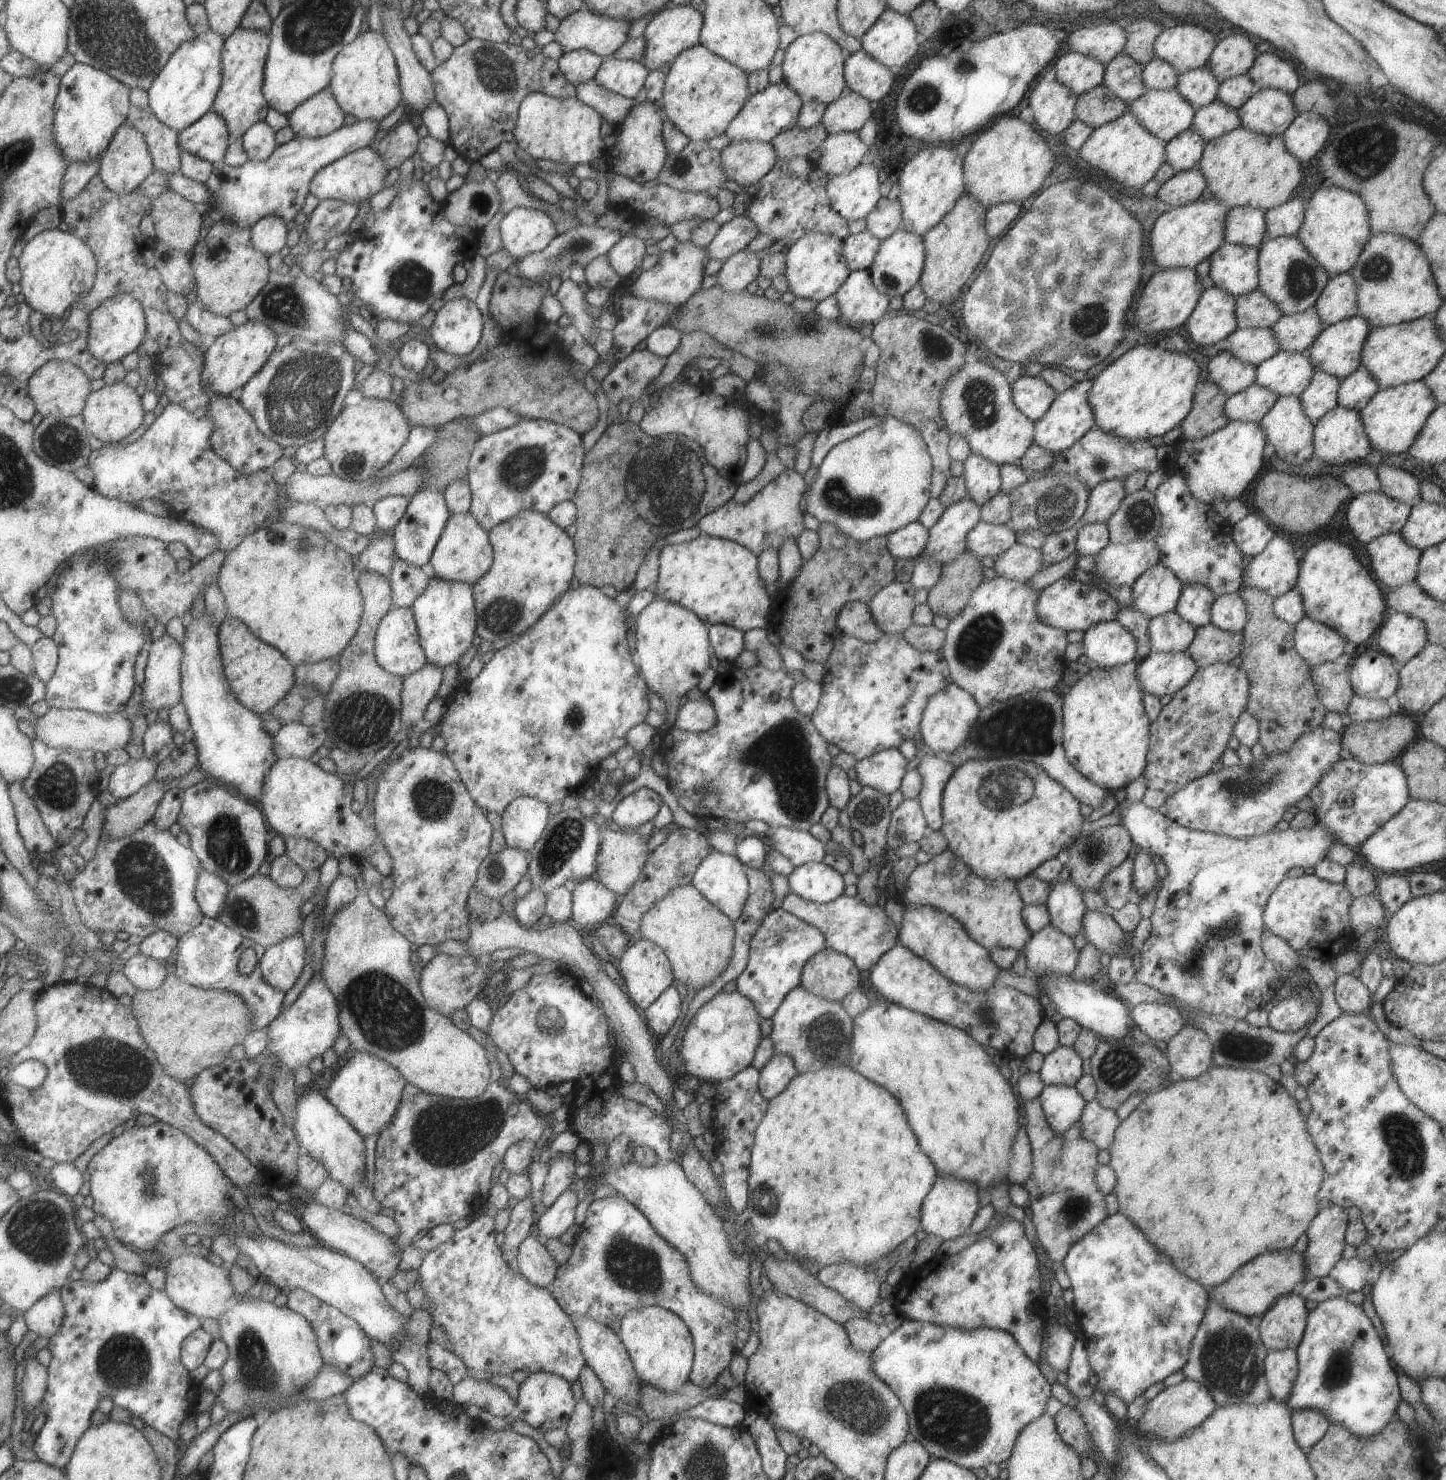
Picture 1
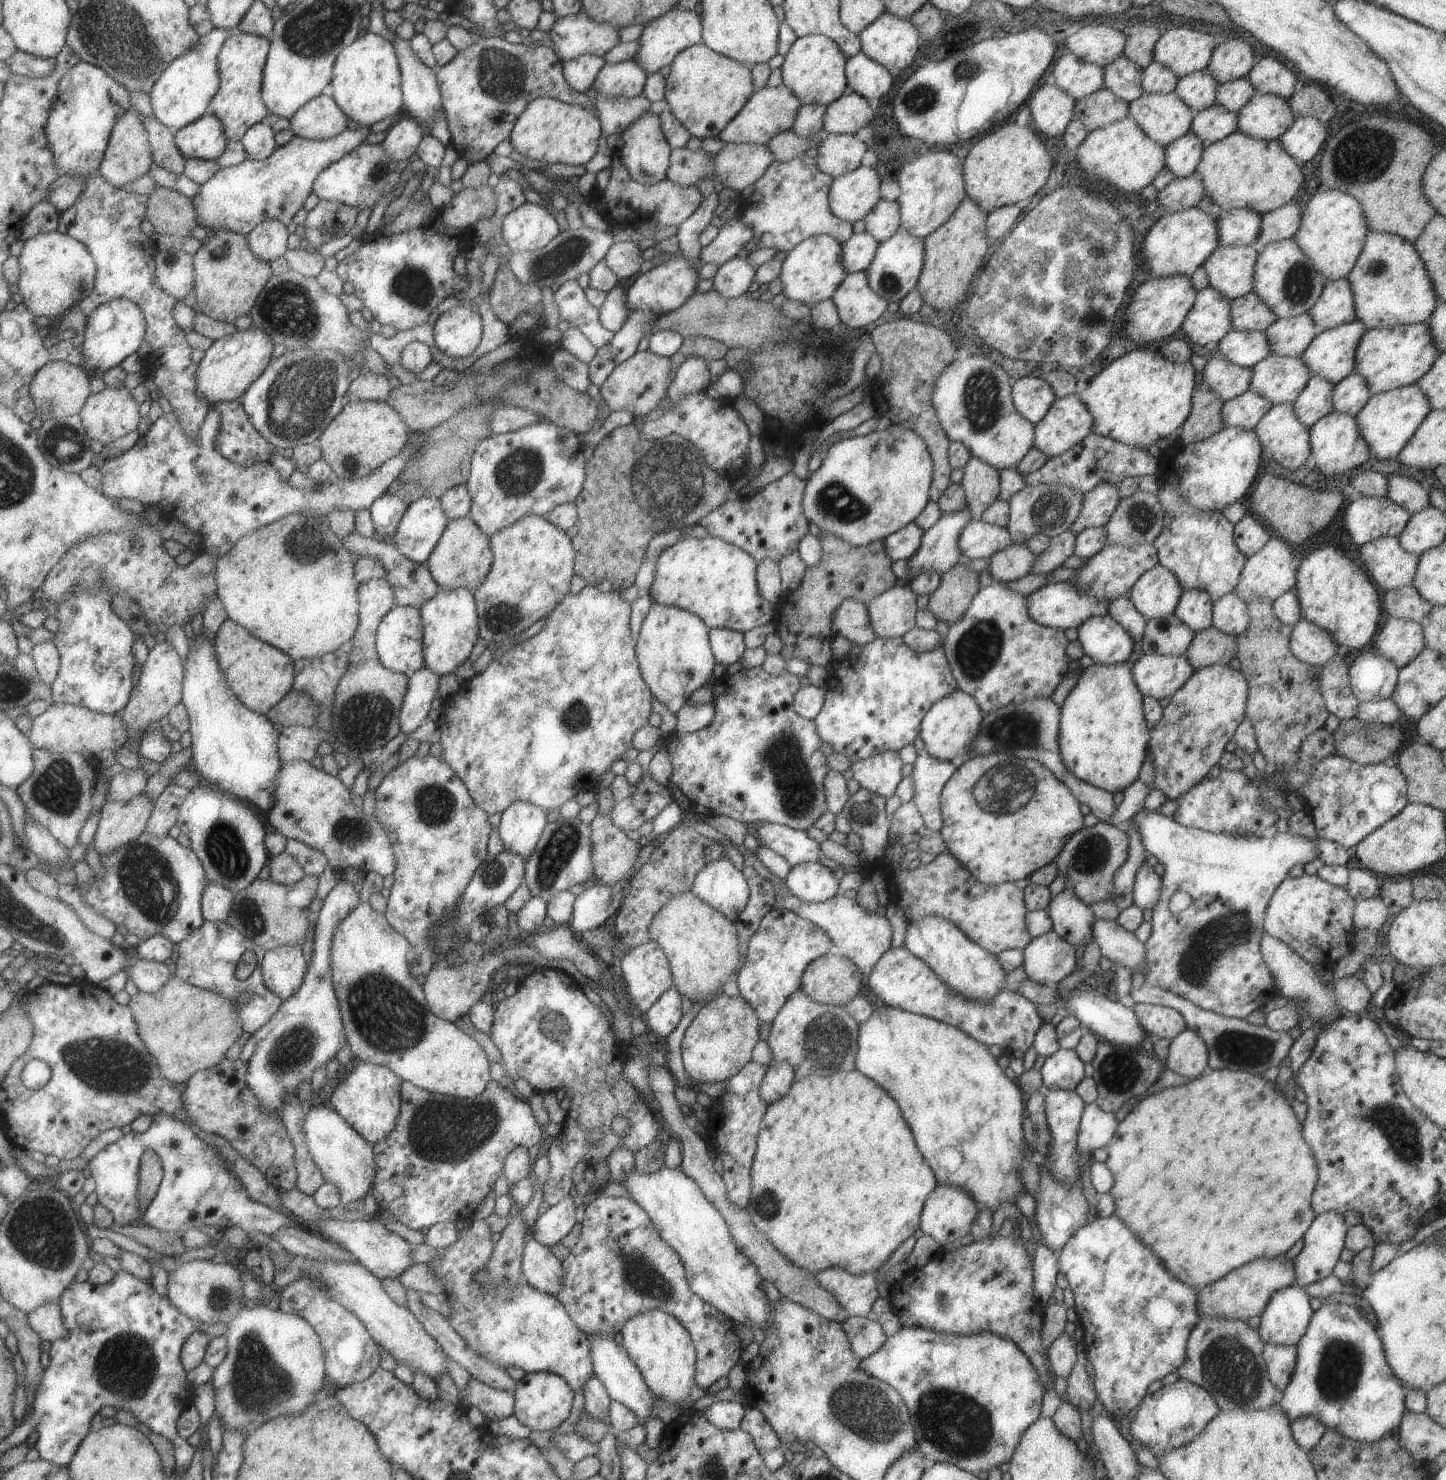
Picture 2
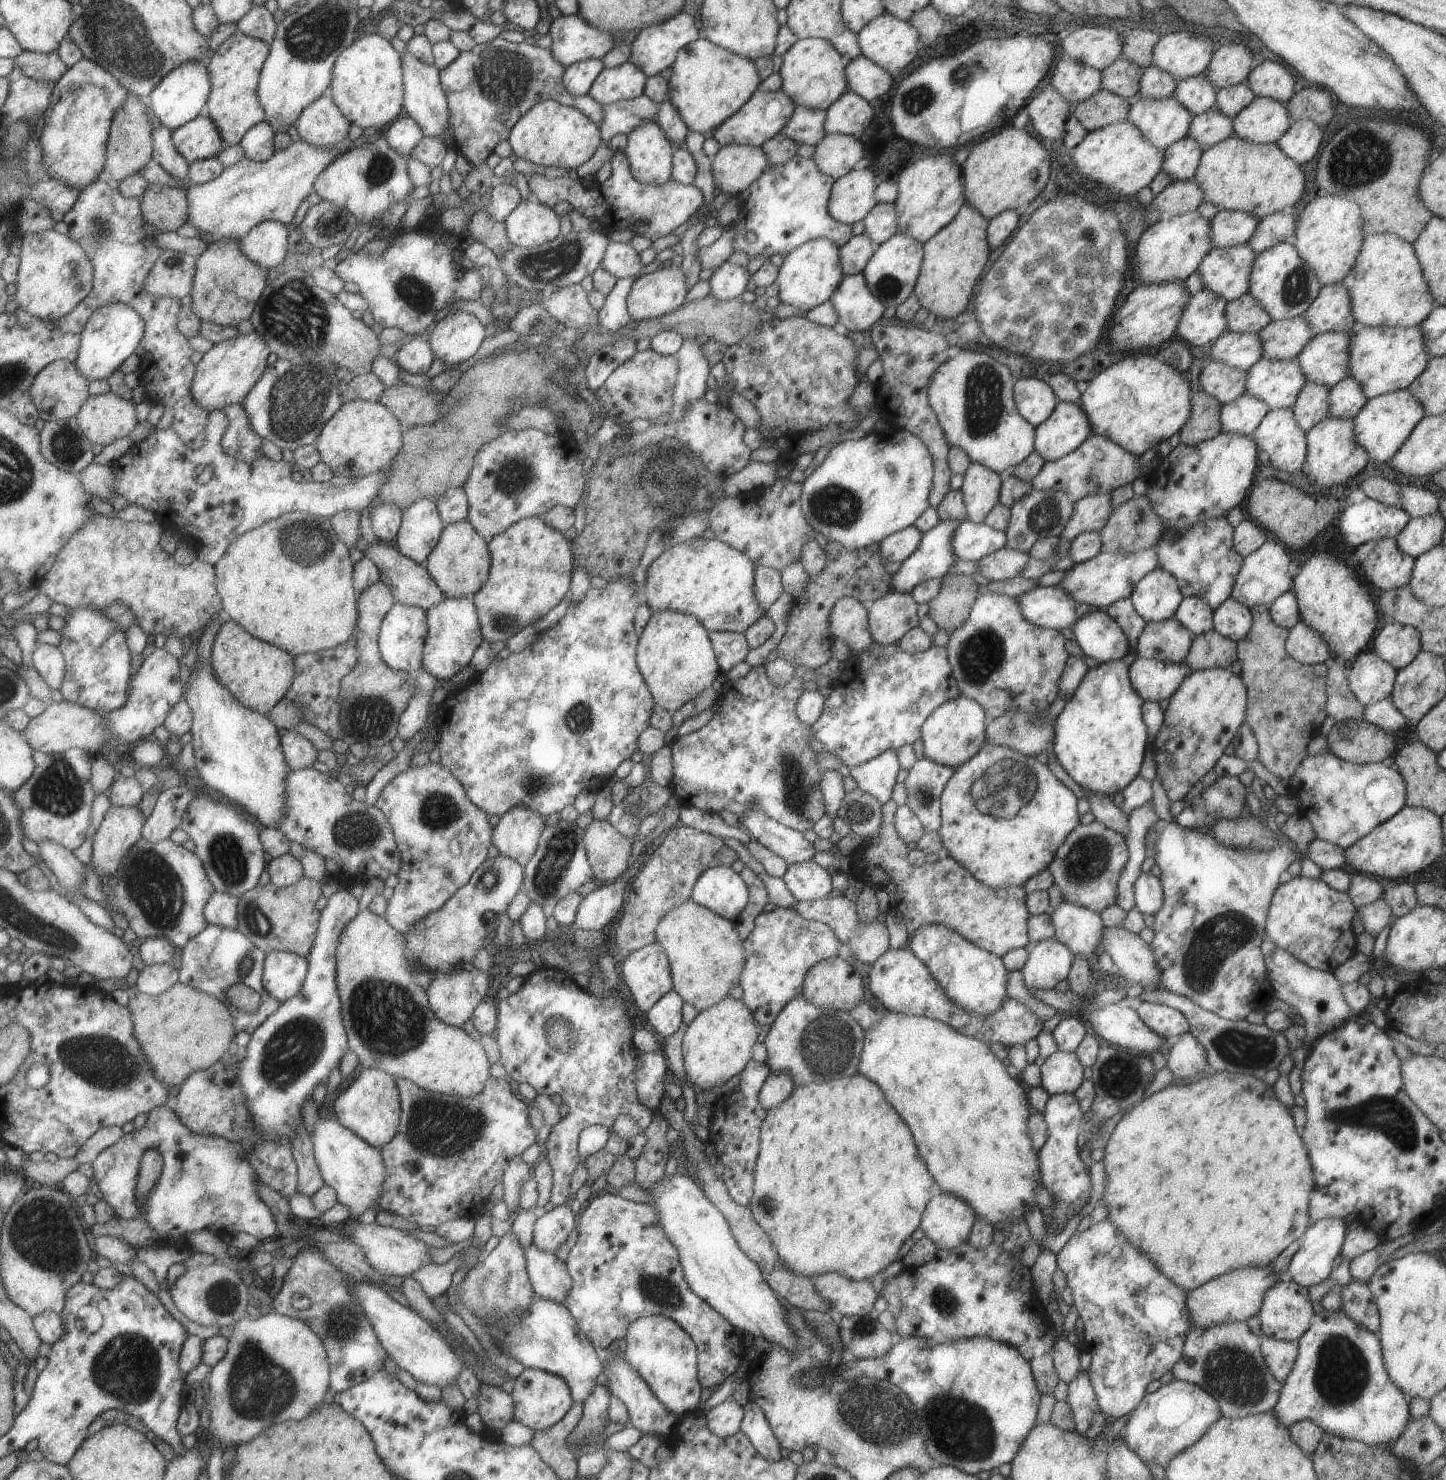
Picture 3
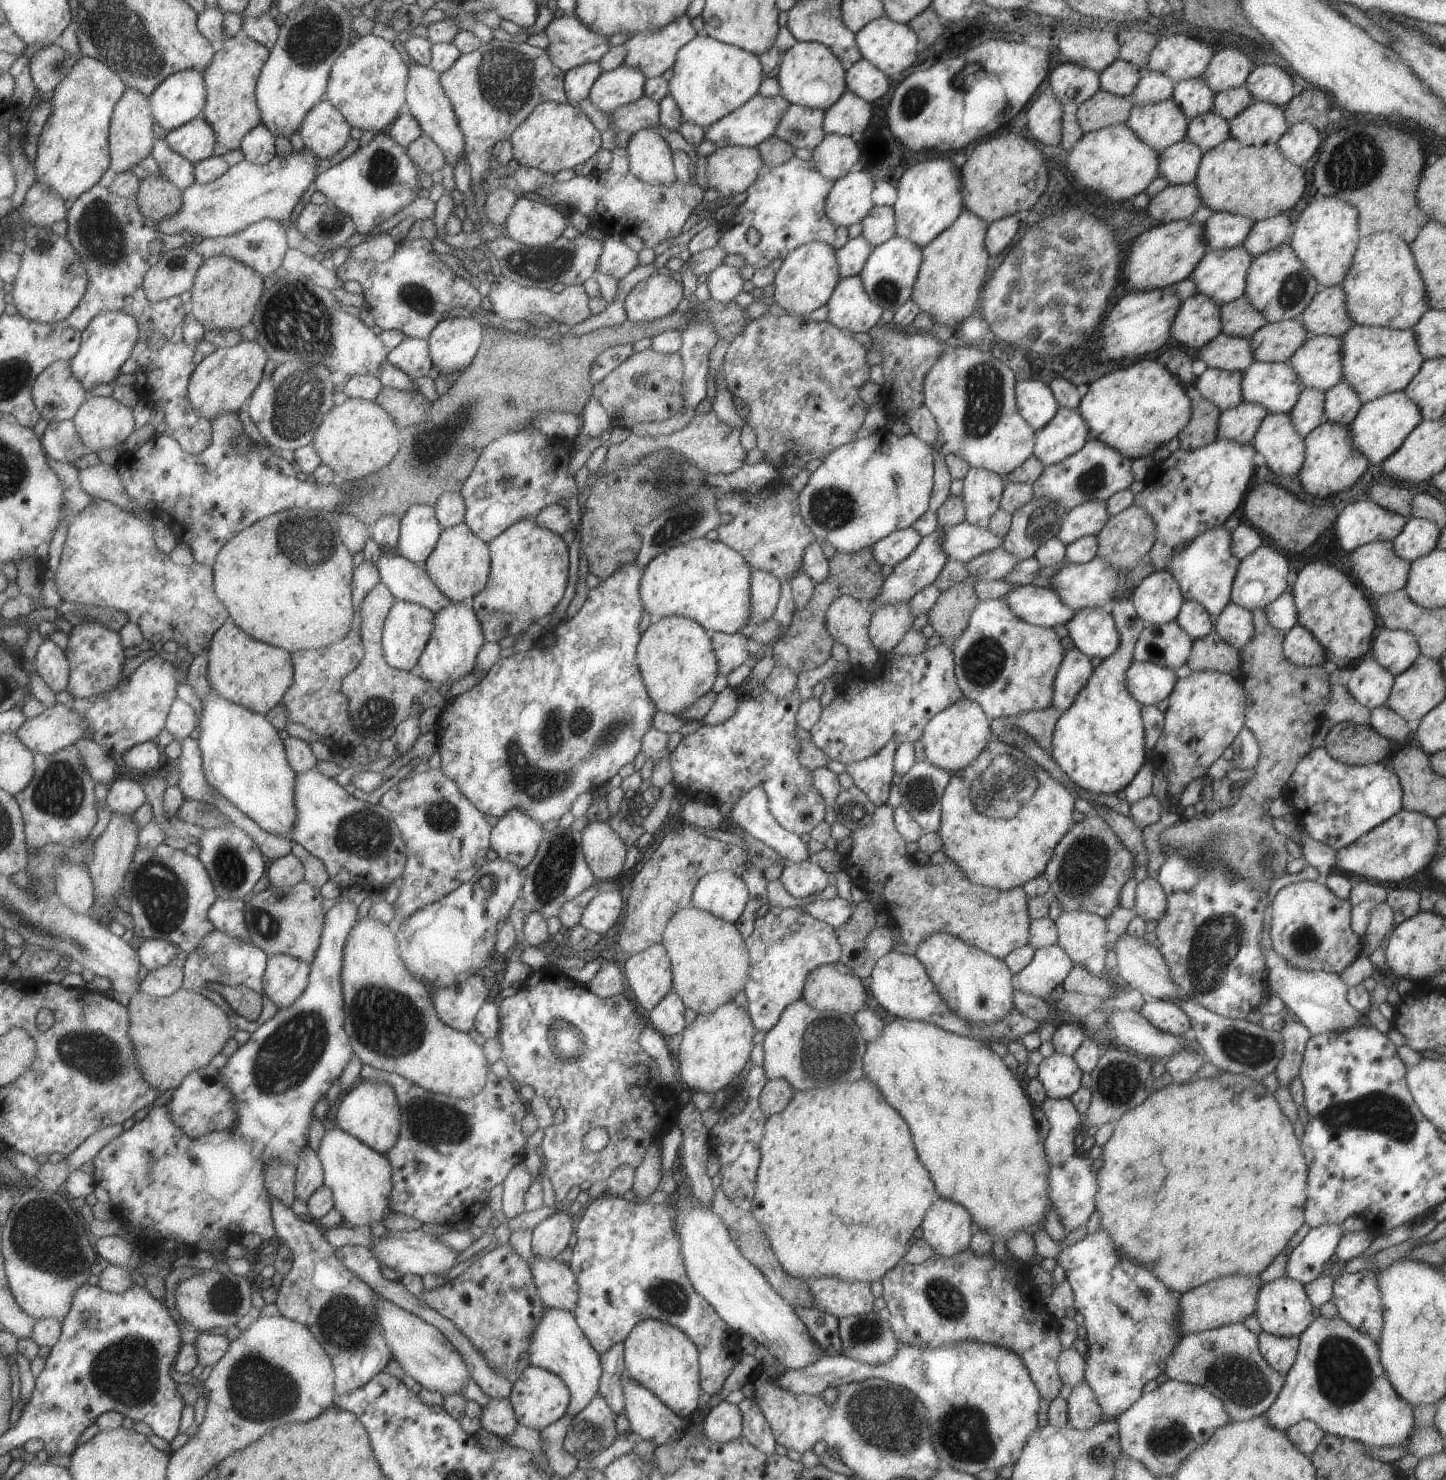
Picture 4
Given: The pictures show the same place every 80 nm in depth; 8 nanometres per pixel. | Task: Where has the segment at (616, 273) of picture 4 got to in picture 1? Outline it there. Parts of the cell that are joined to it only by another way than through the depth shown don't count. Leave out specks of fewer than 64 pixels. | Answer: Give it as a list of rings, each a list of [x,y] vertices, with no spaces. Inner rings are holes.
[[[623,235],[606,252],[606,257],[611,268],[621,278],[633,274],[641,266],[645,256],[645,243],[631,235]]]

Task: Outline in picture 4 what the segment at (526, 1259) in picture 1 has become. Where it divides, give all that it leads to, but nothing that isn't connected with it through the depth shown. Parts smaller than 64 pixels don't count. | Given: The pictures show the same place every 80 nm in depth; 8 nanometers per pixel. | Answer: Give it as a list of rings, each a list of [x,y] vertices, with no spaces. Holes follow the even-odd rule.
[[[534,1256],[529,1270],[544,1306],[573,1315],[578,1286],[570,1268],[557,1259]]]

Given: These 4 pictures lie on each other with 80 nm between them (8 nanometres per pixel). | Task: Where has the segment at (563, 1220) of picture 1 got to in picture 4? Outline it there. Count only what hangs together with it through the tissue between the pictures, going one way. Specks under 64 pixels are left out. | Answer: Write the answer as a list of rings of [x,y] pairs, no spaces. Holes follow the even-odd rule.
[[[564,1209],[537,1223],[532,1230],[530,1247],[535,1257],[555,1259],[567,1246],[573,1232],[572,1216]]]

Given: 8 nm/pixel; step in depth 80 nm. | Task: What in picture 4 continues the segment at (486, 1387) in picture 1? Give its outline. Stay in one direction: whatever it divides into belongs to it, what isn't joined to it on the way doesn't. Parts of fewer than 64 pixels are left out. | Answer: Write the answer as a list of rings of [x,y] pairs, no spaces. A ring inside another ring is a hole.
[[[490,1399],[478,1419],[481,1427],[501,1440],[506,1439],[519,1425],[508,1399]]]

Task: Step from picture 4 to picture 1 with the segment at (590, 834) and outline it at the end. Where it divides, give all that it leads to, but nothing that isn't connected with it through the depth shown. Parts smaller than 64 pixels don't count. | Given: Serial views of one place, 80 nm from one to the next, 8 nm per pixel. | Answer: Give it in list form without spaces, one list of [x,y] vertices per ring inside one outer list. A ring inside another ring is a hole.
[[[594,813],[599,829],[599,848],[594,858],[596,872],[594,877],[601,884],[605,885],[609,891],[614,892],[617,897],[627,892],[627,889],[635,882],[640,868],[644,865],[649,854],[646,848],[647,839],[640,836],[635,830],[611,830],[605,824],[600,823],[601,814]]]

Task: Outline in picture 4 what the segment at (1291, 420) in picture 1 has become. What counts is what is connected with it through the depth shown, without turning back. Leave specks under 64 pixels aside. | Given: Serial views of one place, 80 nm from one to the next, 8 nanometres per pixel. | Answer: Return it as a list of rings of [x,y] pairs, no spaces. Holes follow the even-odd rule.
[[[1267,413],[1252,438],[1255,452],[1263,456],[1266,466],[1275,475],[1295,476],[1304,461],[1304,440],[1293,428],[1290,416],[1283,413]]]

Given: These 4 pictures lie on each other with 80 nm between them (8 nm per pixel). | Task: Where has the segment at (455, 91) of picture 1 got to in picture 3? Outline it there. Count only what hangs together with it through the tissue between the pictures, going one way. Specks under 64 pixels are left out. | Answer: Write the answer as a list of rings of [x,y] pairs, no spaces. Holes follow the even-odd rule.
[[[499,37],[491,41],[476,44],[471,50],[460,52],[457,58],[445,68],[438,70],[450,112],[450,125],[456,140],[455,151],[462,154],[471,166],[485,163],[485,158],[494,152],[494,146],[507,140],[511,127],[532,106],[539,101],[551,99],[560,105],[580,110],[594,125],[600,126],[603,120],[602,106],[588,94],[580,97],[571,96],[562,83],[564,66],[553,58],[549,48],[544,49],[531,44],[529,40],[522,43],[510,43]]]

